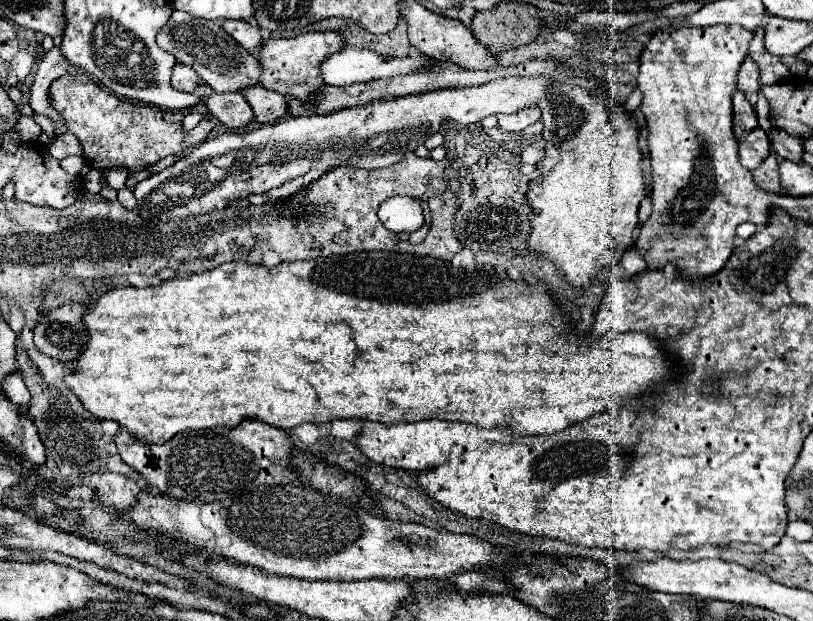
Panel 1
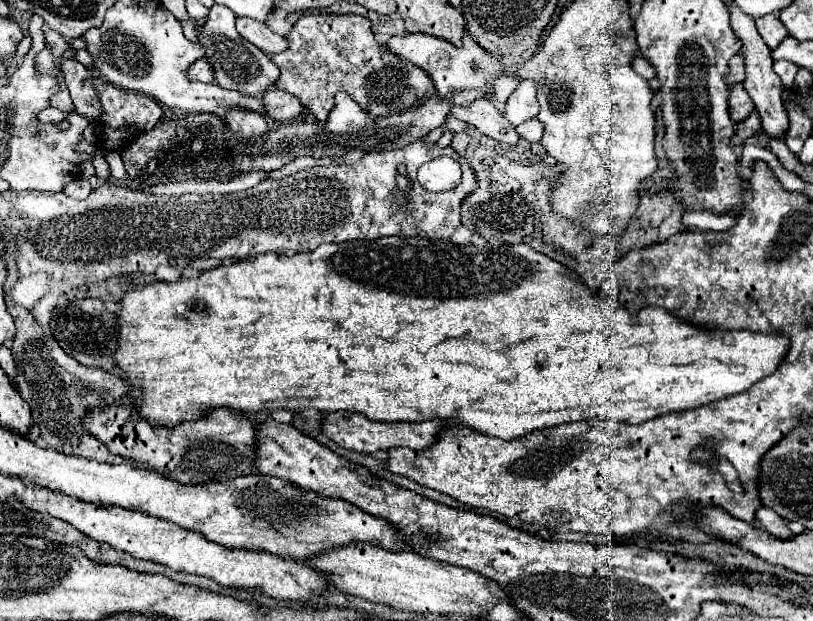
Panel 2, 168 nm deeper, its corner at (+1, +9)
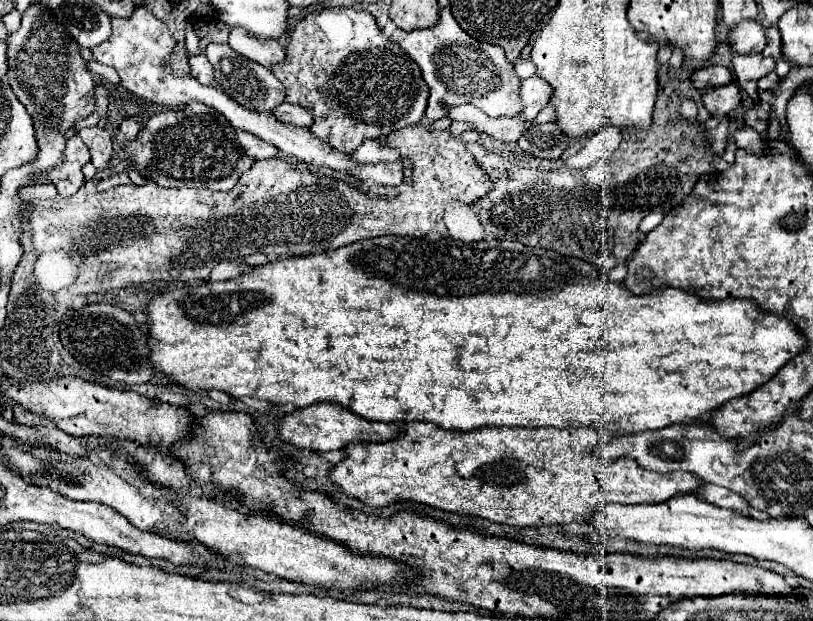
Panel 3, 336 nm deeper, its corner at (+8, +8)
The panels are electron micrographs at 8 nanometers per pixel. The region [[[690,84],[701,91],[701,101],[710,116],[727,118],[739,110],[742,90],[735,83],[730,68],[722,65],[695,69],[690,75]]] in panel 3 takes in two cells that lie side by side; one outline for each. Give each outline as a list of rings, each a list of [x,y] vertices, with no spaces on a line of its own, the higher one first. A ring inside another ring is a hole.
[[[722,65],[705,66],[695,69],[690,75],[690,84],[699,91],[706,91],[707,88],[725,86],[734,81],[730,68]]]
[[[735,82],[701,91],[702,104],[709,111],[710,116],[715,115],[720,118],[727,118],[729,114],[739,110],[741,96],[742,90]]]

